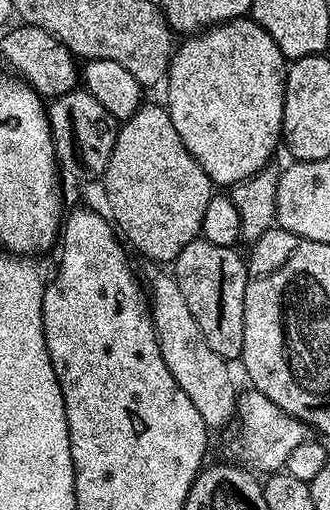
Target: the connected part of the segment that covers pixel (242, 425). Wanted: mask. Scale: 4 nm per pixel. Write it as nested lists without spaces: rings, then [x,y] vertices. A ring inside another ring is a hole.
[[[255,391],[241,392],[236,403],[234,418],[236,438],[232,441],[232,453],[241,466],[255,471],[257,474],[271,475],[284,469],[286,459],[300,446],[310,440],[310,430],[306,423],[291,417],[278,407],[278,403],[270,403],[266,395]]]

